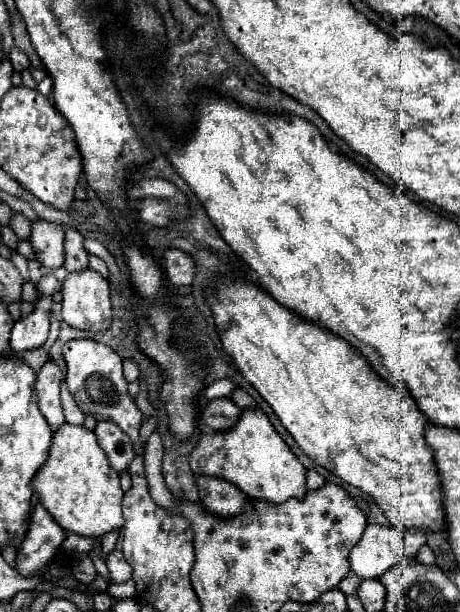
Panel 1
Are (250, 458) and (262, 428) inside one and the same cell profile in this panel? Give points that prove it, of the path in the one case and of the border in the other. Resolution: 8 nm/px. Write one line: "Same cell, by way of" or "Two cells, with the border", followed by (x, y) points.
Same cell, by way of (255, 443)

